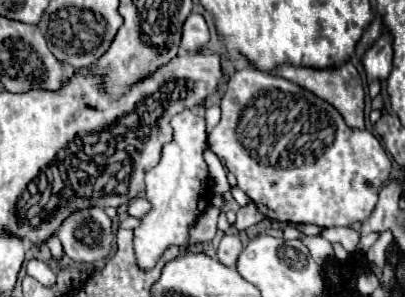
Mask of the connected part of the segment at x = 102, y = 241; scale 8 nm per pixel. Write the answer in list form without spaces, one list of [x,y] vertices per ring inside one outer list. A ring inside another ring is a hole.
[[[101,207],[73,211],[59,227],[63,251],[75,263],[95,263],[109,255],[113,231],[111,219]]]

